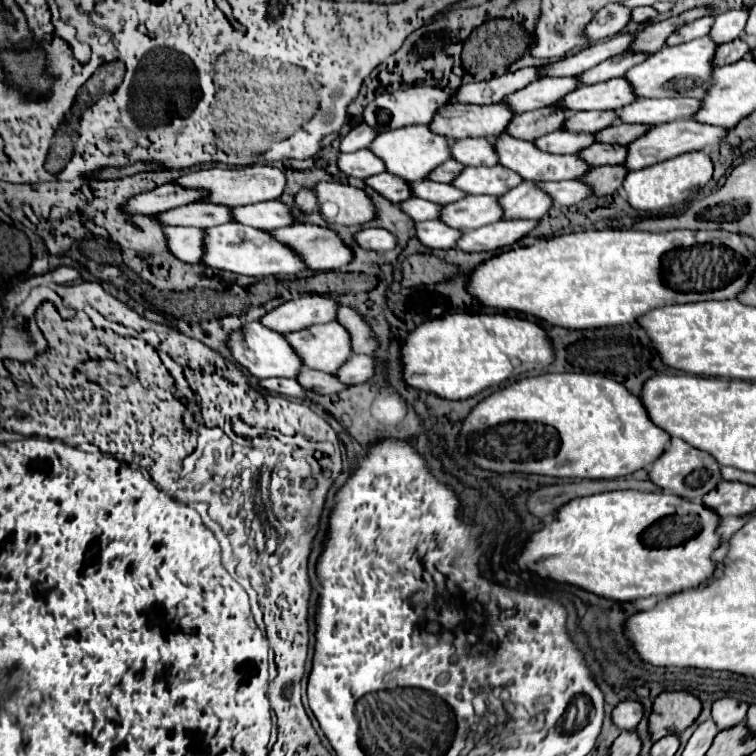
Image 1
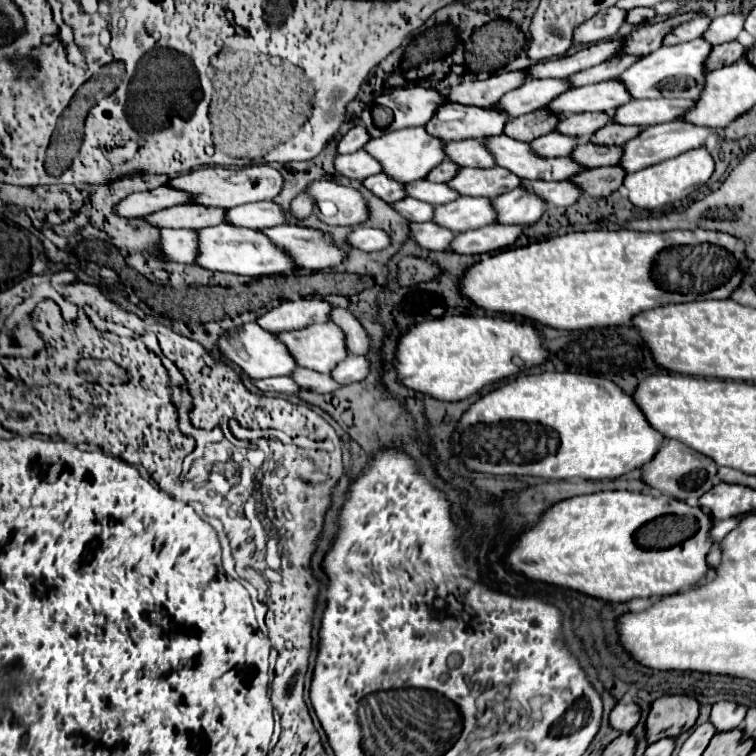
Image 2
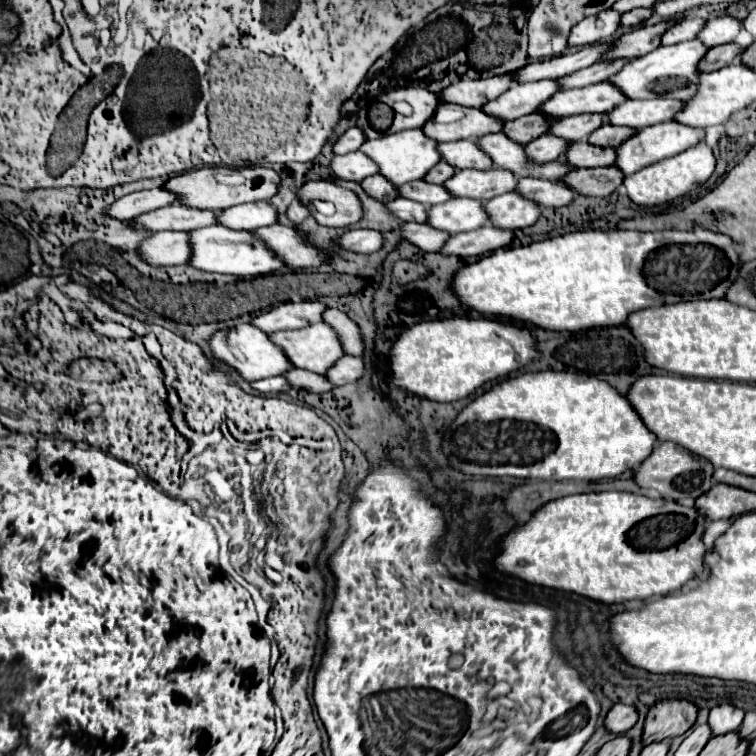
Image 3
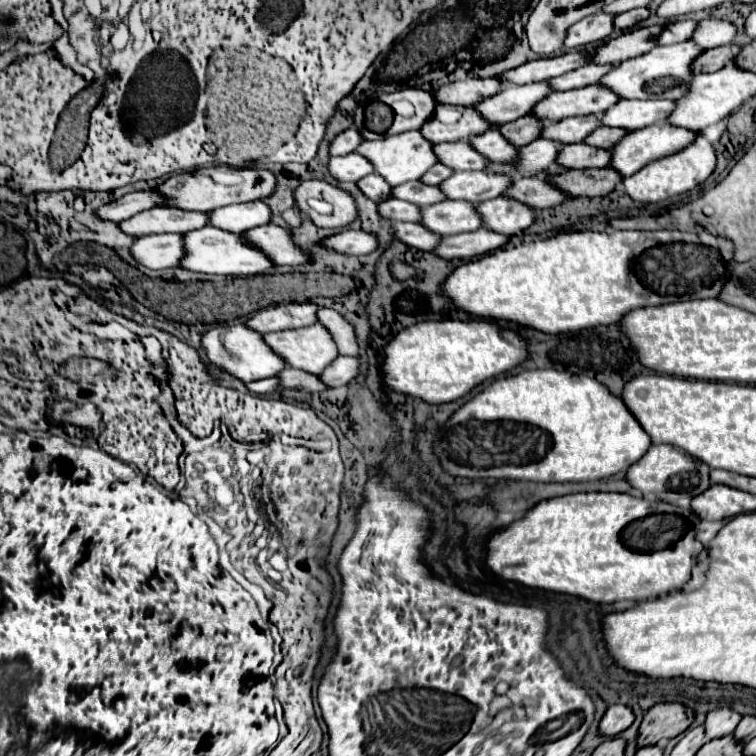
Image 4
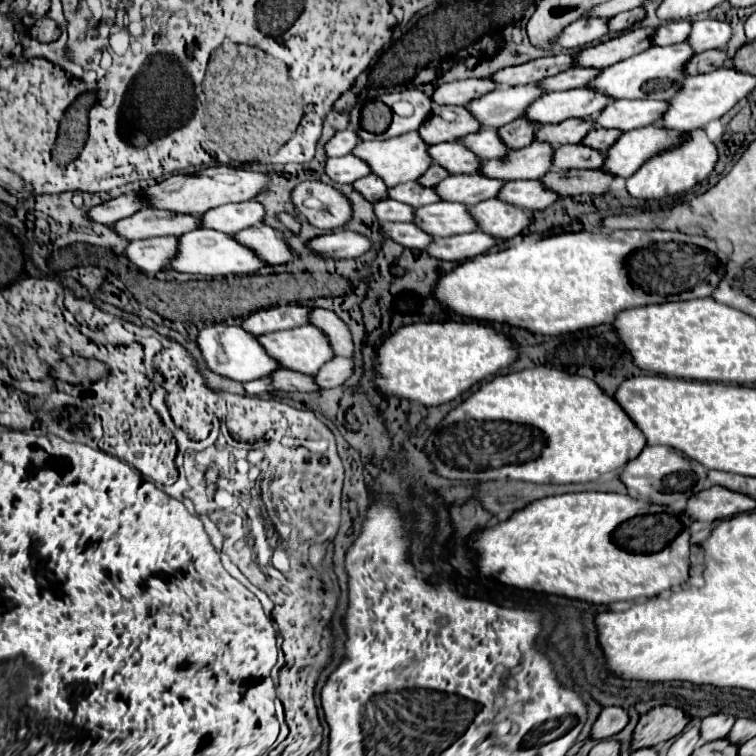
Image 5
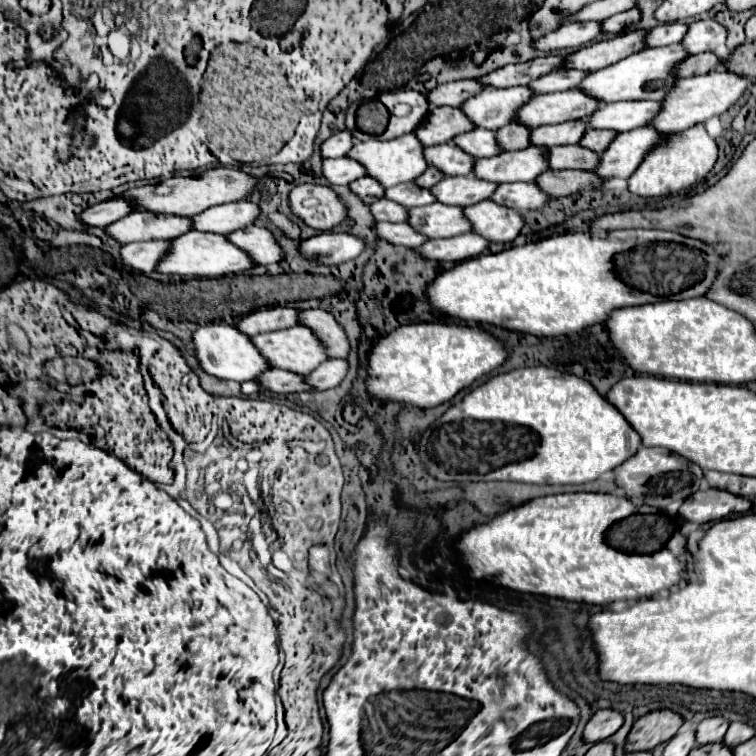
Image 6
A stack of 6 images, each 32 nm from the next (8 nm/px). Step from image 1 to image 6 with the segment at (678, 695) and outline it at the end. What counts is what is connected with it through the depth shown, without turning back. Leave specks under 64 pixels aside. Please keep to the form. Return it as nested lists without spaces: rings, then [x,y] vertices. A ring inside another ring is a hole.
[[[654,710],[634,722],[628,734],[626,752],[652,750],[654,746],[668,742],[684,724],[684,718],[674,710]]]

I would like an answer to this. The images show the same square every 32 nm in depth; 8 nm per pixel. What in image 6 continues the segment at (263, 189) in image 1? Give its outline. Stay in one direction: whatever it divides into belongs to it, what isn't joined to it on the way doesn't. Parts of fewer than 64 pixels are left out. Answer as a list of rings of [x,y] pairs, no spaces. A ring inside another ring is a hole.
[[[210,168],[198,178],[184,178],[184,176],[172,176],[164,182],[152,184],[152,186],[140,186],[134,188],[126,194],[119,195],[122,198],[132,198],[136,208],[144,208],[150,212],[160,212],[160,214],[176,214],[176,216],[196,216],[212,206],[218,204],[228,204],[228,202],[240,202],[246,200],[252,192],[256,192],[260,184],[260,178],[246,174],[236,168]]]

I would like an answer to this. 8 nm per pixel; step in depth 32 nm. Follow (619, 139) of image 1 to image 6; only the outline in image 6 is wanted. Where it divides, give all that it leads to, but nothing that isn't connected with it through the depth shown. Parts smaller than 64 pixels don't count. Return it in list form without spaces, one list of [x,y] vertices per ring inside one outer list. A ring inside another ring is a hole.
[[[590,128],[584,134],[584,138],[580,140],[580,146],[590,148],[590,150],[602,154],[608,148],[608,144],[612,144],[612,140],[614,140],[616,134],[618,132],[612,132],[612,130],[594,130],[594,128]]]

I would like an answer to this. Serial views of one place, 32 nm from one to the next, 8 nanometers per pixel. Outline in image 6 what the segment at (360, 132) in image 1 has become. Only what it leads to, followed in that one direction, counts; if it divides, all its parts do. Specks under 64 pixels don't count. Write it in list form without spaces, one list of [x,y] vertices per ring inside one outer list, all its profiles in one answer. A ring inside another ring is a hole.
[[[342,130],[336,132],[334,136],[330,136],[324,144],[322,144],[322,156],[324,158],[340,158],[344,154],[350,152],[352,148],[352,132],[350,130]]]

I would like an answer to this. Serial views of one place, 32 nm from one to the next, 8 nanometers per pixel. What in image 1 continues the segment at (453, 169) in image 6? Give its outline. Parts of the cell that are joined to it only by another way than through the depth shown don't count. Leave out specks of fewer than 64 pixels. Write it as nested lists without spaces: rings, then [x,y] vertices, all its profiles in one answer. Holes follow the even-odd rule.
[[[464,138],[452,144],[452,158],[466,166],[496,166],[498,156],[492,148],[492,138]]]

